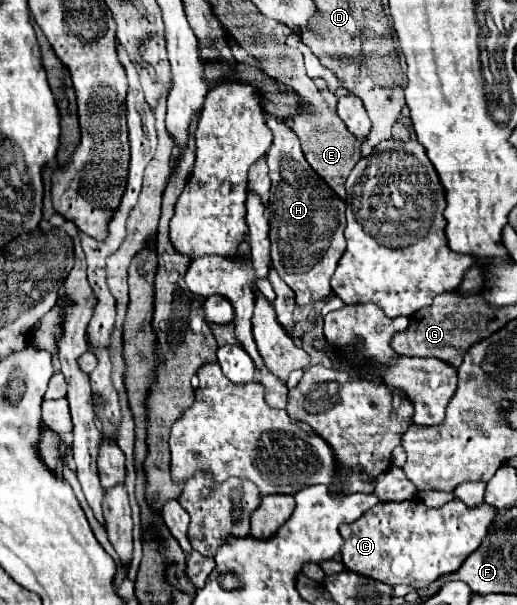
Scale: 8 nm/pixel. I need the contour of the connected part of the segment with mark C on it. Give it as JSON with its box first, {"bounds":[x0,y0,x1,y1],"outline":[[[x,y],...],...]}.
{"bounds":[340,499,496,589],"outline":[[[420,499],[402,503],[378,503],[364,517],[340,527],[344,545],[340,549],[342,563],[348,571],[386,585],[410,585],[426,589],[440,575],[460,569],[464,559],[482,543],[496,509],[486,503],[476,507],[464,505],[460,499],[430,509]]]}

